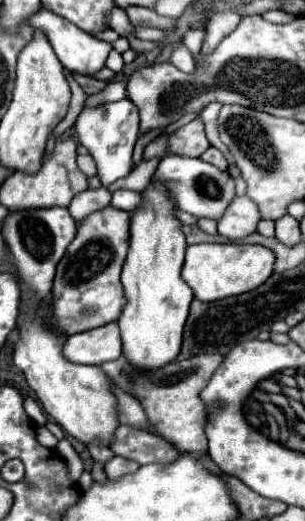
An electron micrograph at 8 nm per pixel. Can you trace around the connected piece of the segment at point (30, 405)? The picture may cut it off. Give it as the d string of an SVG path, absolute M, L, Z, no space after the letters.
M25 397L23 402L24 402L23 403L24 409L27 413L27 415L29 415L29 418L31 418L31 420L36 425L44 426L47 423L48 418L43 413L40 405L30 397Z

